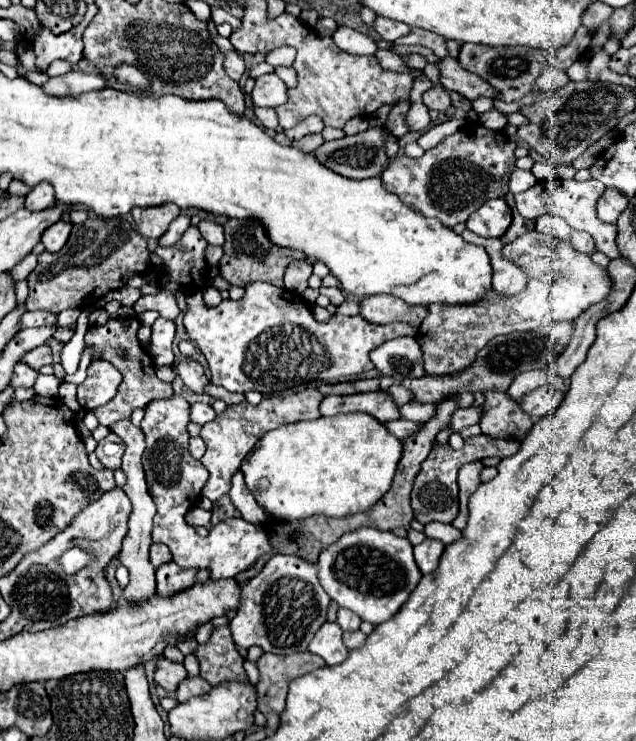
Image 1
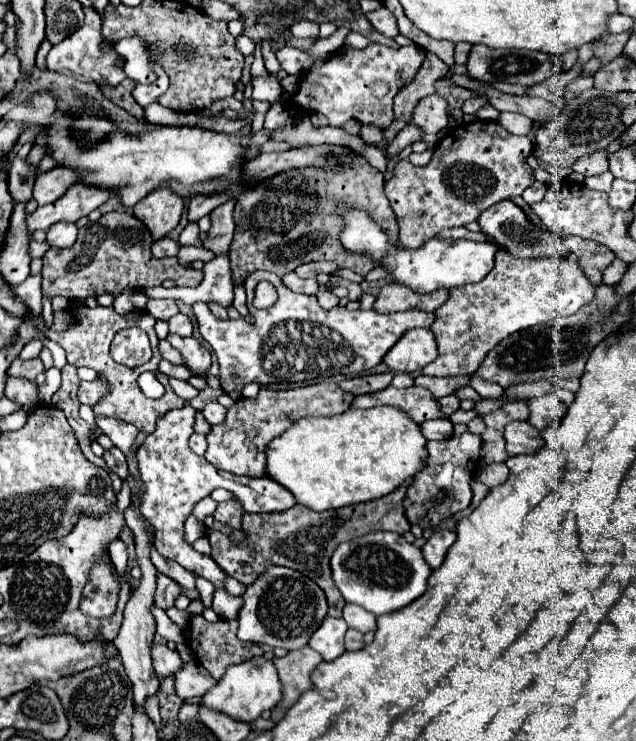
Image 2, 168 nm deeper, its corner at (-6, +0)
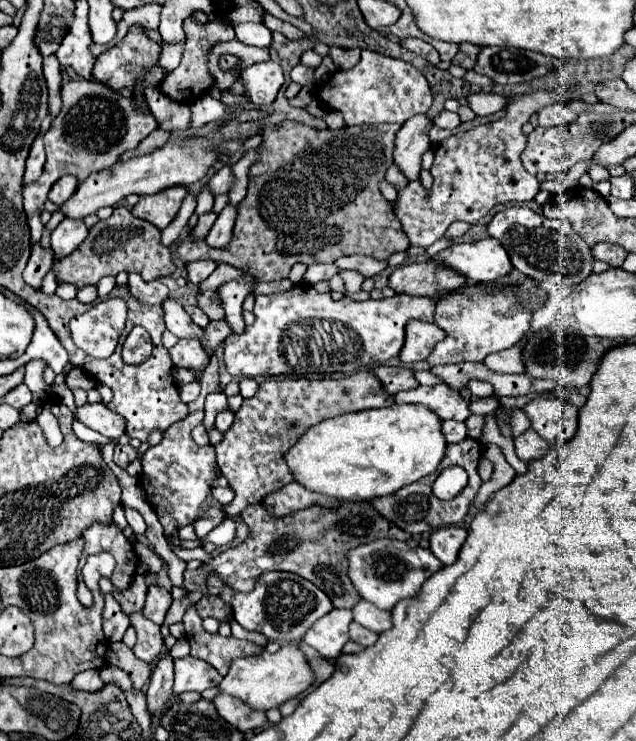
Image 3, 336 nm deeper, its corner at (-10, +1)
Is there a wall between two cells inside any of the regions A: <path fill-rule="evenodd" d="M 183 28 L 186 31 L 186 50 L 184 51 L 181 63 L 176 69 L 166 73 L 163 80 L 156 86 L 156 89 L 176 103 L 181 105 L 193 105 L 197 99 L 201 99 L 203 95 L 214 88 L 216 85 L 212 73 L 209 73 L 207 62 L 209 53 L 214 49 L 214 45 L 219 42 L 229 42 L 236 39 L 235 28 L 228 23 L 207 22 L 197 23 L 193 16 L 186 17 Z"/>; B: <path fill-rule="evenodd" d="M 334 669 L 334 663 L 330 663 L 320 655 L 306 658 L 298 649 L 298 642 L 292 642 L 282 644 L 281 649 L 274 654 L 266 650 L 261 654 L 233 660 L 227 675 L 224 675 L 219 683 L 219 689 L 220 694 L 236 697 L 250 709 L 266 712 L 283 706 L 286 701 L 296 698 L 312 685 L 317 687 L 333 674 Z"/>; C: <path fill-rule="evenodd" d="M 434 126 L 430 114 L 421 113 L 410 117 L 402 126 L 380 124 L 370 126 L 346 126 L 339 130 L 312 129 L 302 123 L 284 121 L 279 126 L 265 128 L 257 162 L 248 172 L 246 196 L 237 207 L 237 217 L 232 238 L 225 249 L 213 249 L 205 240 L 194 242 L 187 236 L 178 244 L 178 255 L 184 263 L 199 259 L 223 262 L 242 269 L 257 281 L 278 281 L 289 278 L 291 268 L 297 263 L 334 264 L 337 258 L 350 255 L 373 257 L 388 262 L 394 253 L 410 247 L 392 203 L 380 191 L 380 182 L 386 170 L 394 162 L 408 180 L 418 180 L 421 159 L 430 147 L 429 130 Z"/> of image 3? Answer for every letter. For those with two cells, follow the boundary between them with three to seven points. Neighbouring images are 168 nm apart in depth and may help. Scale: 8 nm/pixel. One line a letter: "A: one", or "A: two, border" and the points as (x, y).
A: one
B: two, border (308, 658), (307, 664), (313, 677), (312, 684)
C: two, border (400, 126), (394, 138), (392, 152), (394, 161)

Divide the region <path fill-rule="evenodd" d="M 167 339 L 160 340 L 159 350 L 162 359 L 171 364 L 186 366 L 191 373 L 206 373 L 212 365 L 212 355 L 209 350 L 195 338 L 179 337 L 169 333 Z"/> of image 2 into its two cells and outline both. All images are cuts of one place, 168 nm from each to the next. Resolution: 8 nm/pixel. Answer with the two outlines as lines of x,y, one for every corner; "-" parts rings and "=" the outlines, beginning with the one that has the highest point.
169,333
167,339
169,344
176,350
179,350
186,360
186,368
191,373
206,373
212,365
212,355
209,350
200,344
195,338
179,337
175,333
=
160,340
158,346
162,359
171,362
171,364
186,366
186,360
183,359
183,355
179,350
176,350
169,344
168,340

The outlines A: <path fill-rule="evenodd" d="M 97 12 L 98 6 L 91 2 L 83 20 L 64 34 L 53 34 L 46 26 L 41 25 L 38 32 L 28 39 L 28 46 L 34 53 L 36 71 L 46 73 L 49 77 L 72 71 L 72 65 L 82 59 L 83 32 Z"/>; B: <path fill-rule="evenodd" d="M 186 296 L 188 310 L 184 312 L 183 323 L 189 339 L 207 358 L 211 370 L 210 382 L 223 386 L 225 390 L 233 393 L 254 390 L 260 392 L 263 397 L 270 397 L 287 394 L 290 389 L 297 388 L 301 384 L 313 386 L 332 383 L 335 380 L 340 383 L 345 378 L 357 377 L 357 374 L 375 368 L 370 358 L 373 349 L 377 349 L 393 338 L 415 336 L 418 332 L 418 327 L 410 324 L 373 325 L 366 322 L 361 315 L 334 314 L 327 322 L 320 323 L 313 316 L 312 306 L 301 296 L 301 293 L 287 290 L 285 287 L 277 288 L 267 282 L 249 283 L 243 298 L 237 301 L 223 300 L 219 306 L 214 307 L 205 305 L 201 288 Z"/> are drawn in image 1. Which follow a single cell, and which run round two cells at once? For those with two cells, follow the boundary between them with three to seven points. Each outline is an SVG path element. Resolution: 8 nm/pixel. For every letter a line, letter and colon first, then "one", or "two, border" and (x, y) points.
A: two, border (72, 64), (68, 60), (57, 58), (46, 68), (46, 72)
B: one

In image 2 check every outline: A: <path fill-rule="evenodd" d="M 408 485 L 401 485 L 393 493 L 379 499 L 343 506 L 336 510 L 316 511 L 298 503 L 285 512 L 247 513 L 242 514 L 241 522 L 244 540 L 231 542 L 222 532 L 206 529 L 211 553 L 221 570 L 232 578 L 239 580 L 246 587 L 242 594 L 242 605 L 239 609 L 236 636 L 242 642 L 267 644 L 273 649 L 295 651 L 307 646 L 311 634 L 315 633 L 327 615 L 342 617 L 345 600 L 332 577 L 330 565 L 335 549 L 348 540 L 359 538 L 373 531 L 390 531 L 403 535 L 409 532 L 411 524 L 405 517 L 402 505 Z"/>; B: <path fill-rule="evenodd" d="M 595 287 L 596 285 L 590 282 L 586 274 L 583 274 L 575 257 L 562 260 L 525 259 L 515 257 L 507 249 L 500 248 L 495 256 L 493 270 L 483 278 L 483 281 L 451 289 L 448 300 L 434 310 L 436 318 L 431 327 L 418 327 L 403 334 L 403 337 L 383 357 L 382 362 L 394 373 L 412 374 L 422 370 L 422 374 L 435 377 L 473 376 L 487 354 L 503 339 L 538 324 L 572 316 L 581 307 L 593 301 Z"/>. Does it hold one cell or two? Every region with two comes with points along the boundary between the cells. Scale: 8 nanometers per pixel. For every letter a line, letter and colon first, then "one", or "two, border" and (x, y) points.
A: two, border (245, 586), (269, 565), (276, 564), (296, 569), (324, 593), (328, 614)
B: two, border (430, 327), (429, 329), (435, 338), (437, 354), (421, 369)

